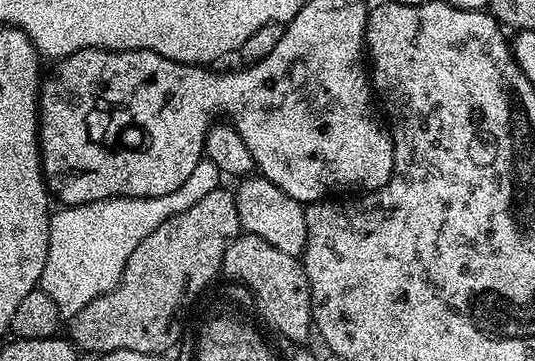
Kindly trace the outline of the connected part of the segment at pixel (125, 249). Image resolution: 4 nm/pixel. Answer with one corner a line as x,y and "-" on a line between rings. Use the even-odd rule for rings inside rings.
203,160
196,164
196,168
192,168
192,176
188,176
188,180
184,180
184,184
168,196
105,198
103,202
89,202
79,206
55,209
50,216
48,260
44,264
40,289
48,292
48,296
52,296
52,300
56,300
56,308
64,316
79,314
92,299
107,294
112,288
118,286
127,260
153,230
160,228
160,224
164,224
172,216
192,208
192,204
204,200
204,196
208,196
208,192
219,189
221,182
218,181
223,181
223,178
224,175
221,170
216,168
216,164
212,164
209,160

